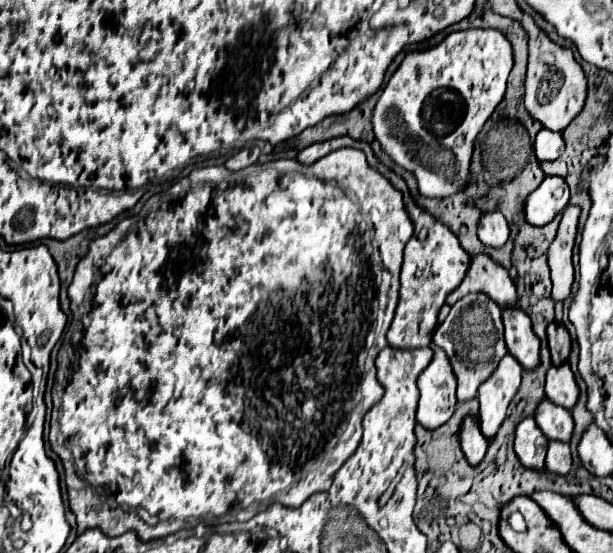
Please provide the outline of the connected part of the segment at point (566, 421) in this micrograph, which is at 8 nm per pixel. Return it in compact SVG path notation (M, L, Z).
M547 399L541 401L541 405L537 407L535 421L547 439L557 439L561 443L569 443L573 437L575 423L573 423L571 413L565 411L563 407L549 403Z

